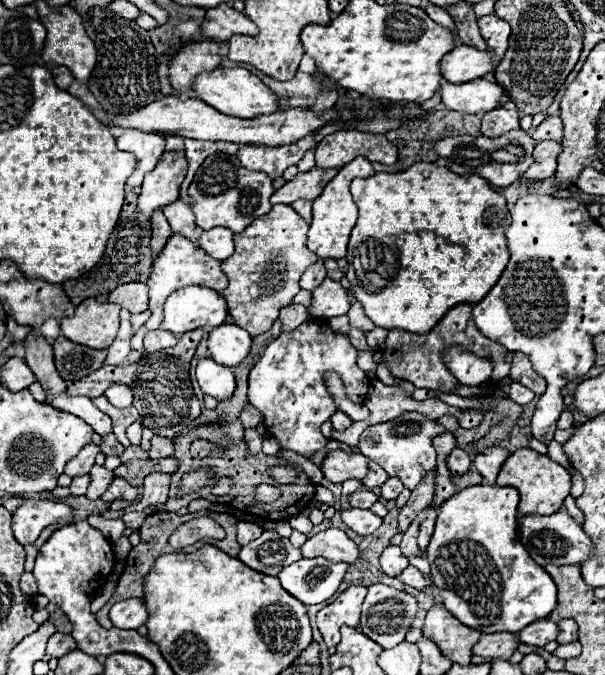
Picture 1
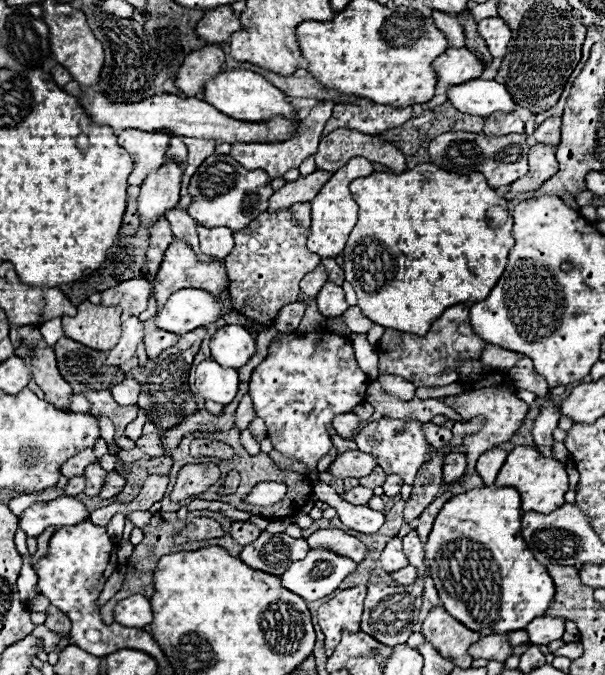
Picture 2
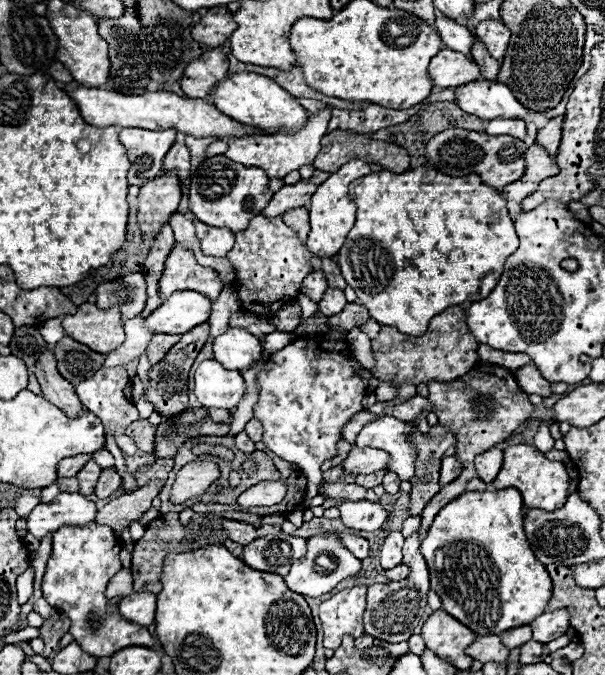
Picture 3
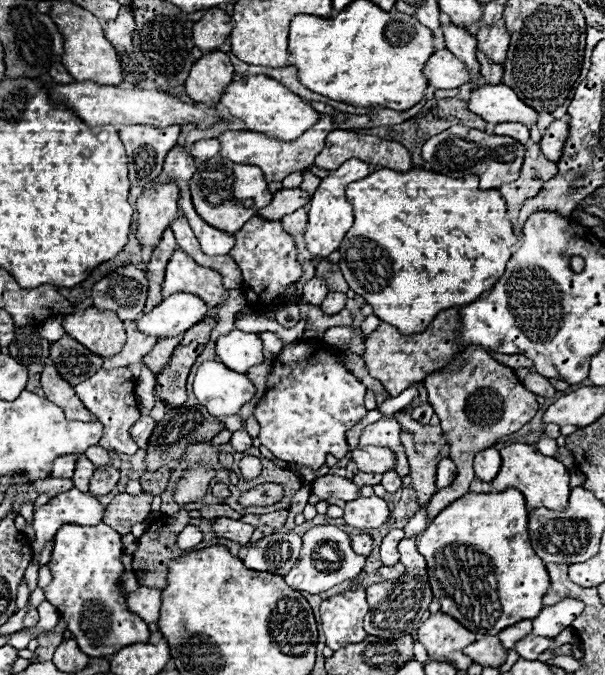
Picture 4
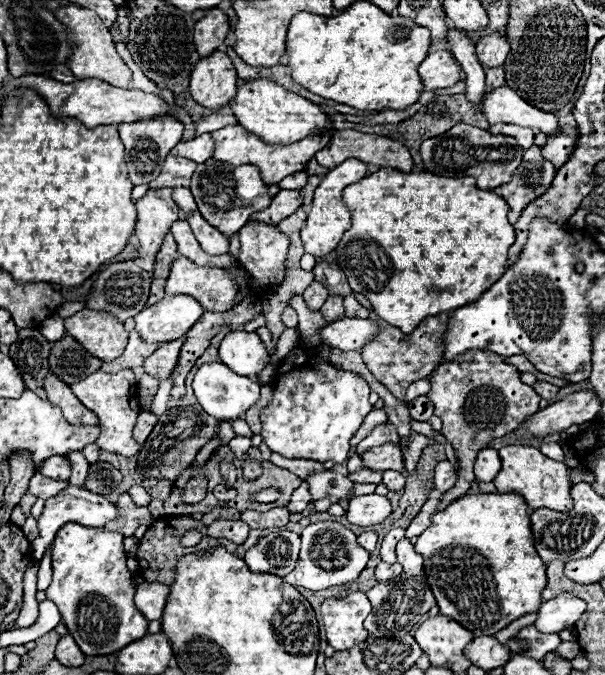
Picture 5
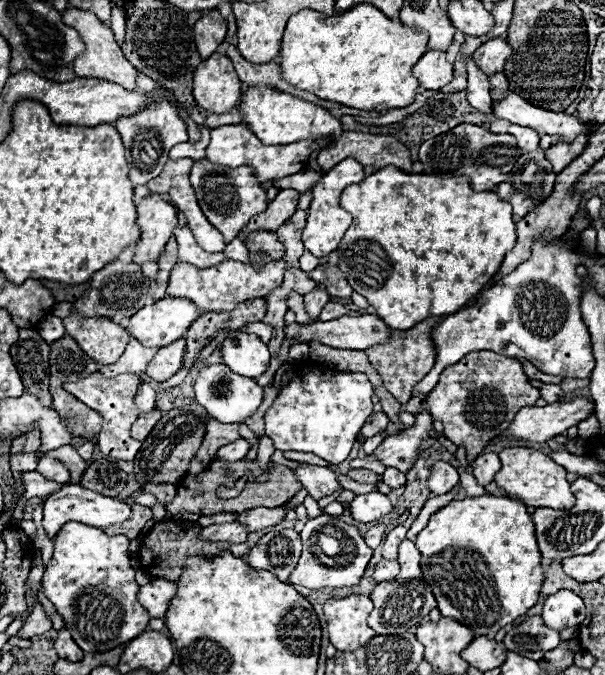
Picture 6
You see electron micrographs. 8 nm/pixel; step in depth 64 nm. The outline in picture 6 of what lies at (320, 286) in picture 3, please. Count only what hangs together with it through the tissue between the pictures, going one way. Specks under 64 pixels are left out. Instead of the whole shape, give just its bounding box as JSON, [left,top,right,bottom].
[304,288,330,318]

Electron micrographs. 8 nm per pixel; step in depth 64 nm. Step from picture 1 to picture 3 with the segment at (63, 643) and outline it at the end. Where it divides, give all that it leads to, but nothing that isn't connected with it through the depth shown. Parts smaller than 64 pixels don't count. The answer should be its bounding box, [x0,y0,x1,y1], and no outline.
[3,627,40,644]

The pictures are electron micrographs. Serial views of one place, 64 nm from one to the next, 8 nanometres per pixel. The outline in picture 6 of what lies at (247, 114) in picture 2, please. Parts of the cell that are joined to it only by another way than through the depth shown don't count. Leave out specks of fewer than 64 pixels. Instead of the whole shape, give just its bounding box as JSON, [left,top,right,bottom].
[238,86,342,144]

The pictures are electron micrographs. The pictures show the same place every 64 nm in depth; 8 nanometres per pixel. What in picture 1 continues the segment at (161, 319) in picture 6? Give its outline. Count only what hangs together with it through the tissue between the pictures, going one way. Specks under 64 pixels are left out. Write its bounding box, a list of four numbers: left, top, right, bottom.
[162,286,228,334]

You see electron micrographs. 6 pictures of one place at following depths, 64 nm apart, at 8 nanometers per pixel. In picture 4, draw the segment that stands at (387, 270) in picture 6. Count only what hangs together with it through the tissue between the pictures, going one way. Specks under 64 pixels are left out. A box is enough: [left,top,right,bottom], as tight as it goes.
[338,168,518,334]

